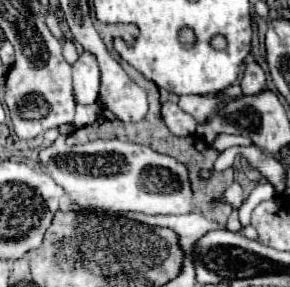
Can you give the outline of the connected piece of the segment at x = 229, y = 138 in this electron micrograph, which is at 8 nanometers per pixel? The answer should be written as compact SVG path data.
M218 134L214 138L214 142L210 144L210 148L222 152L230 146L250 146L250 140L248 138L242 138L242 136L232 136L232 134Z

